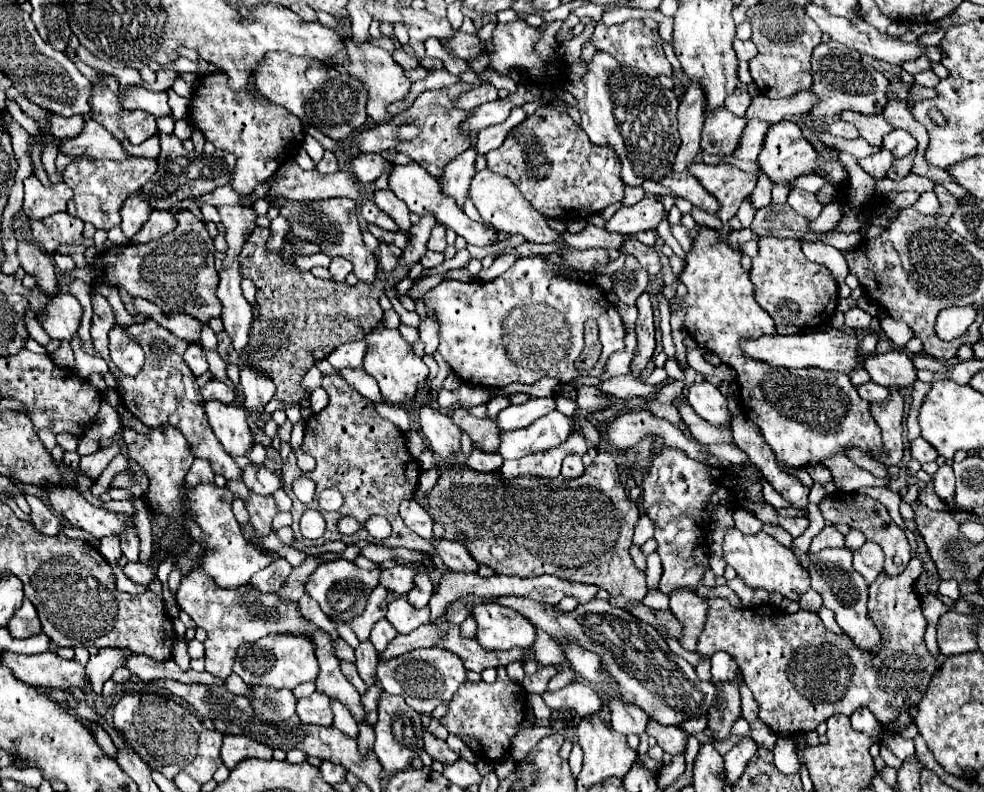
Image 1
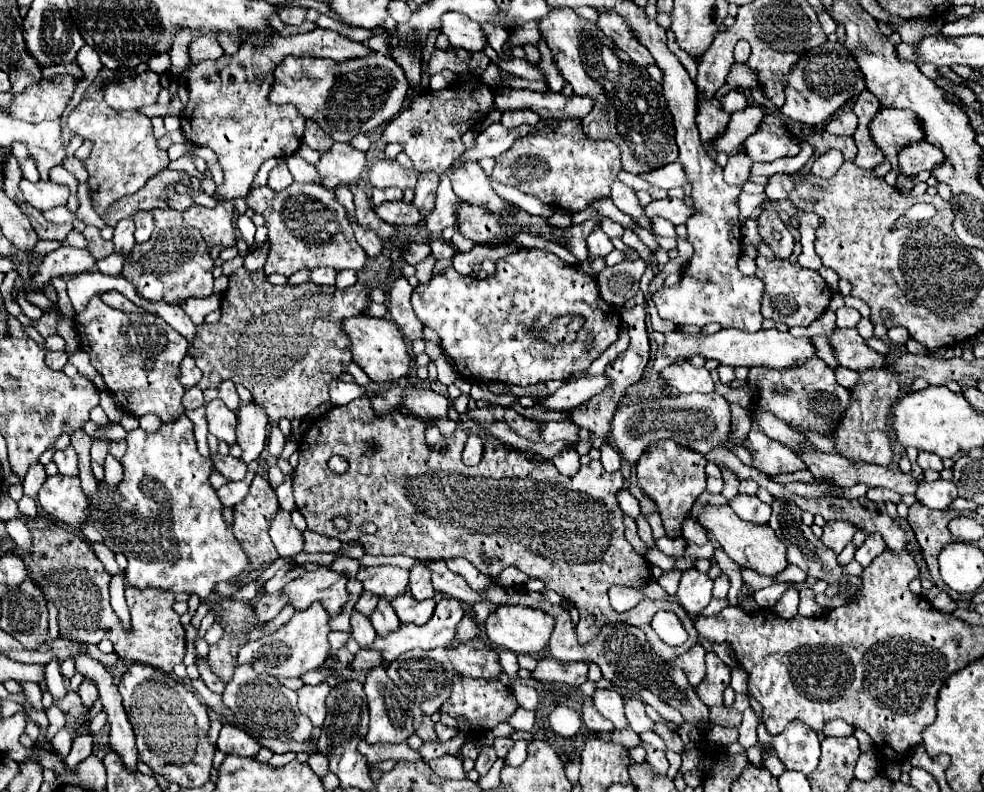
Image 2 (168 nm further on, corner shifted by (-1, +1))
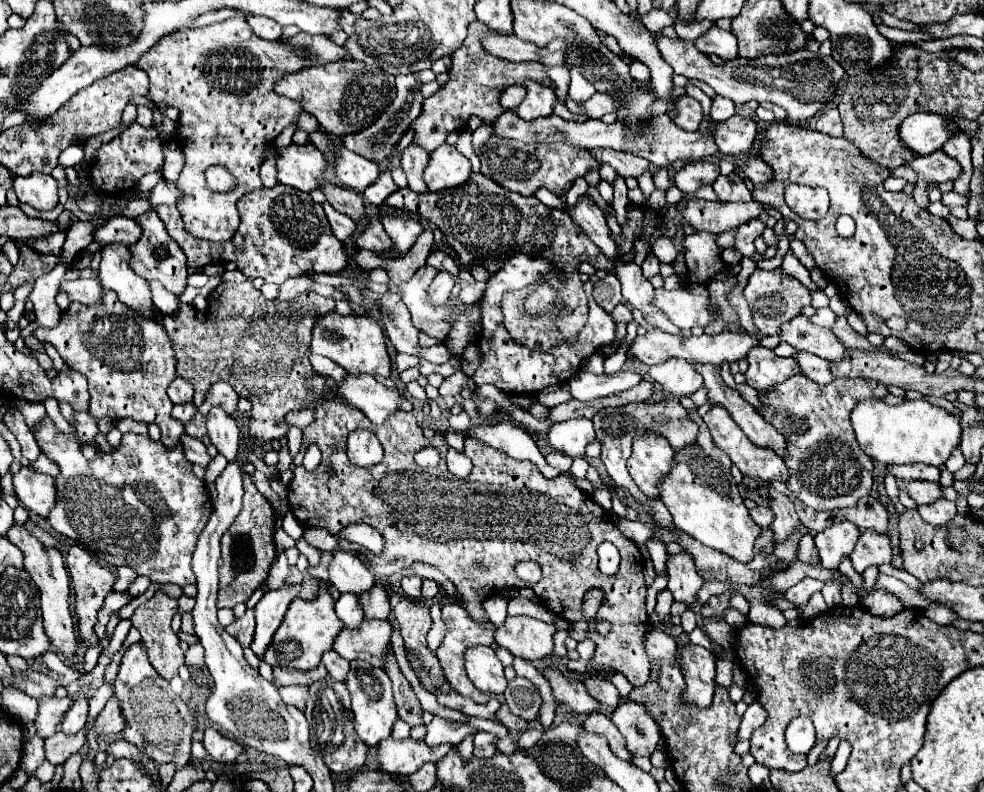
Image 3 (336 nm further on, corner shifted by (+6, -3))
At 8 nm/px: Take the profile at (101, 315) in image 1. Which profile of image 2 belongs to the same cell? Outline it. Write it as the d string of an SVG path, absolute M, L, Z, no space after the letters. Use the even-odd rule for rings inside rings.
M98 295L74 317L74 325L82 351L90 355L92 367L102 375L108 391L112 391L122 409L136 417L146 413L154 413L160 419L162 415L176 415L176 407L182 407L186 391L176 383L176 371L188 353L188 341L178 331L158 315L112 309Z

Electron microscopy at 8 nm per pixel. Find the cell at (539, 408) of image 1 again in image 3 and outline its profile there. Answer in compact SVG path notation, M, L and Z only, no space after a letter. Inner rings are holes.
M579 371L569 379L567 387L571 393L571 399L577 401L593 401L607 397L611 393L619 393L625 389L635 387L641 381L641 377L635 371L619 371L615 375L595 375L589 371Z

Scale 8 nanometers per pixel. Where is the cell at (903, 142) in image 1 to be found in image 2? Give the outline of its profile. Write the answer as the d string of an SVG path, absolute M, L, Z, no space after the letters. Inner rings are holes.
M916 143L916 147L904 147L898 153L900 169L906 175L916 175L921 171L932 171L944 161L944 155L940 149L932 147L930 143Z

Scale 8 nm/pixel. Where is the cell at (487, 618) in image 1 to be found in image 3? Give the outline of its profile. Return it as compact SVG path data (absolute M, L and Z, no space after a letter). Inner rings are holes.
M507 617L501 627L495 629L495 643L515 657L525 661L543 659L553 653L555 625L543 623L533 617Z

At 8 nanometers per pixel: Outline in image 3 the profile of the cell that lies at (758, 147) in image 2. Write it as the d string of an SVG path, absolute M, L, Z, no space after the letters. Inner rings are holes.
M733 115L727 121L715 123L713 135L715 135L717 147L723 155L743 159L753 149L755 135L757 135L757 123L749 117Z

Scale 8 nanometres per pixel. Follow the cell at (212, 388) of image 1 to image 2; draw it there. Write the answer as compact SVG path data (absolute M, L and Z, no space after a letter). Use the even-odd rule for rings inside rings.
M222 381L220 387L216 387L216 389L206 389L204 391L204 401L210 403L212 399L222 399L226 403L226 407L232 409L232 411L236 411L238 405L240 405L236 385L232 381Z

